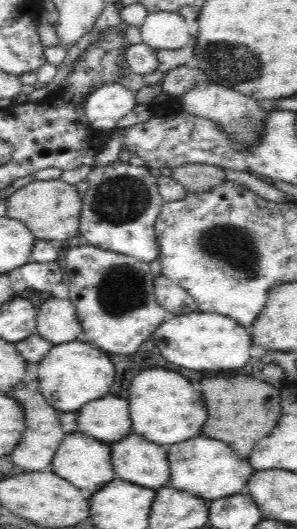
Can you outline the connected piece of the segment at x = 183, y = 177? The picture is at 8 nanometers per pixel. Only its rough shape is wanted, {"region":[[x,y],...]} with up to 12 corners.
{"region":[[183,164],[171,175],[187,192],[207,191],[225,180],[211,164]]}

